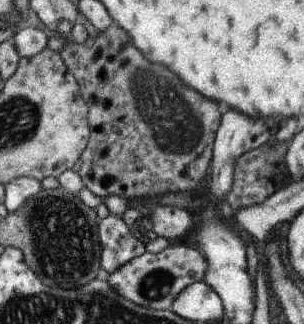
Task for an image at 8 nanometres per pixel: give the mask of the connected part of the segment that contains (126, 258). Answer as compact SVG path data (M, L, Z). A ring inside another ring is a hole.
M109 215L100 221L100 233L104 245L102 256L106 274L121 270L134 258L139 258L145 250L145 242L140 241L133 232L126 218Z

